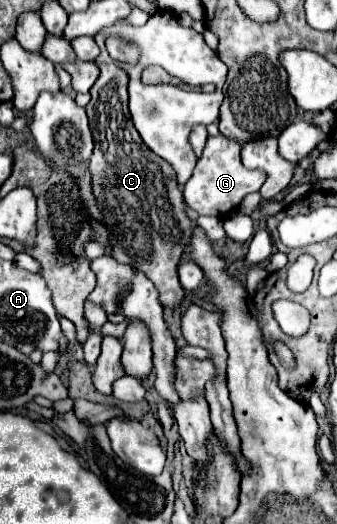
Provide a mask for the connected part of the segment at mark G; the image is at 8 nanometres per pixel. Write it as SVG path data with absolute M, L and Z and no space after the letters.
M213 136L207 138L203 156L197 160L197 166L191 174L191 178L185 182L185 202L189 208L193 208L199 216L217 216L233 212L233 208L239 206L239 202L251 194L259 192L265 176L259 170L247 170L241 164L239 158L239 144L225 138L225 136Z

